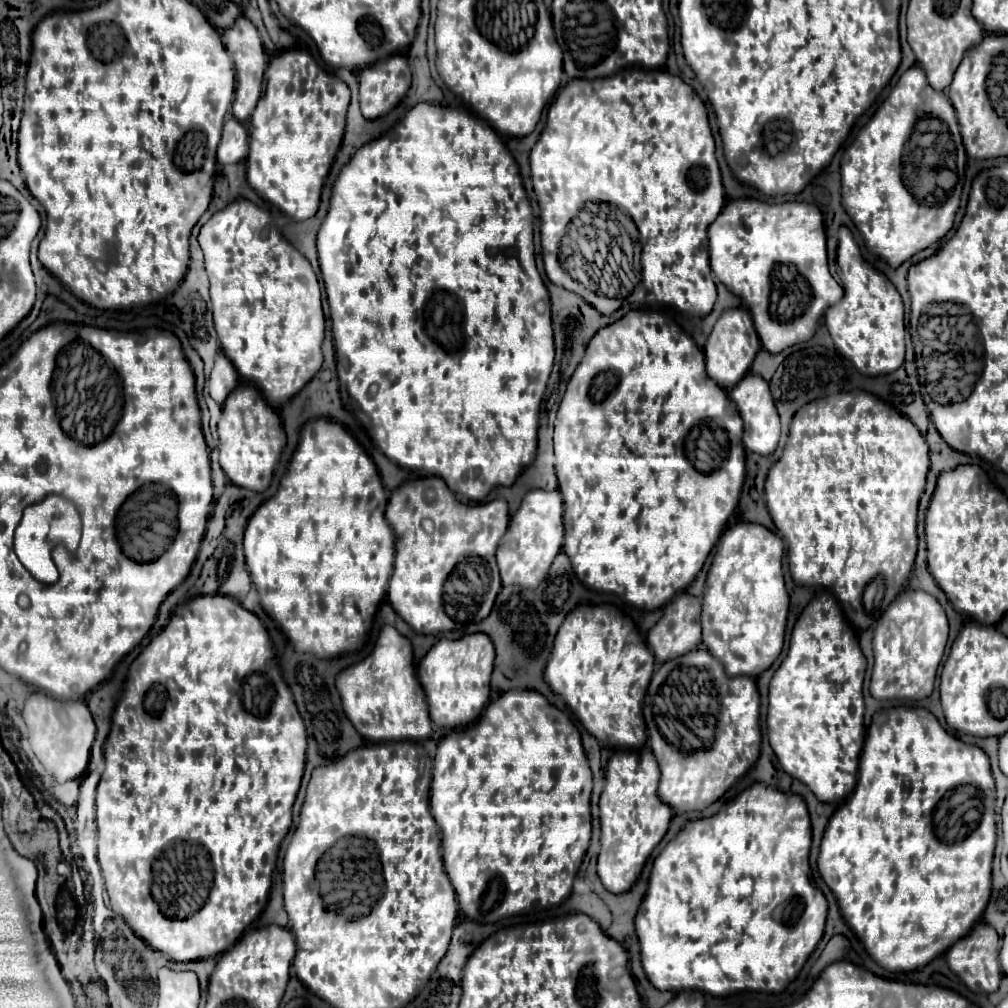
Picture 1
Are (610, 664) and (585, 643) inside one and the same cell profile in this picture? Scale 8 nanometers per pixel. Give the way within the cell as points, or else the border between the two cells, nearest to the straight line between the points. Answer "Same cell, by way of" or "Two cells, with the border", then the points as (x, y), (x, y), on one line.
Same cell, by way of (589, 643)

